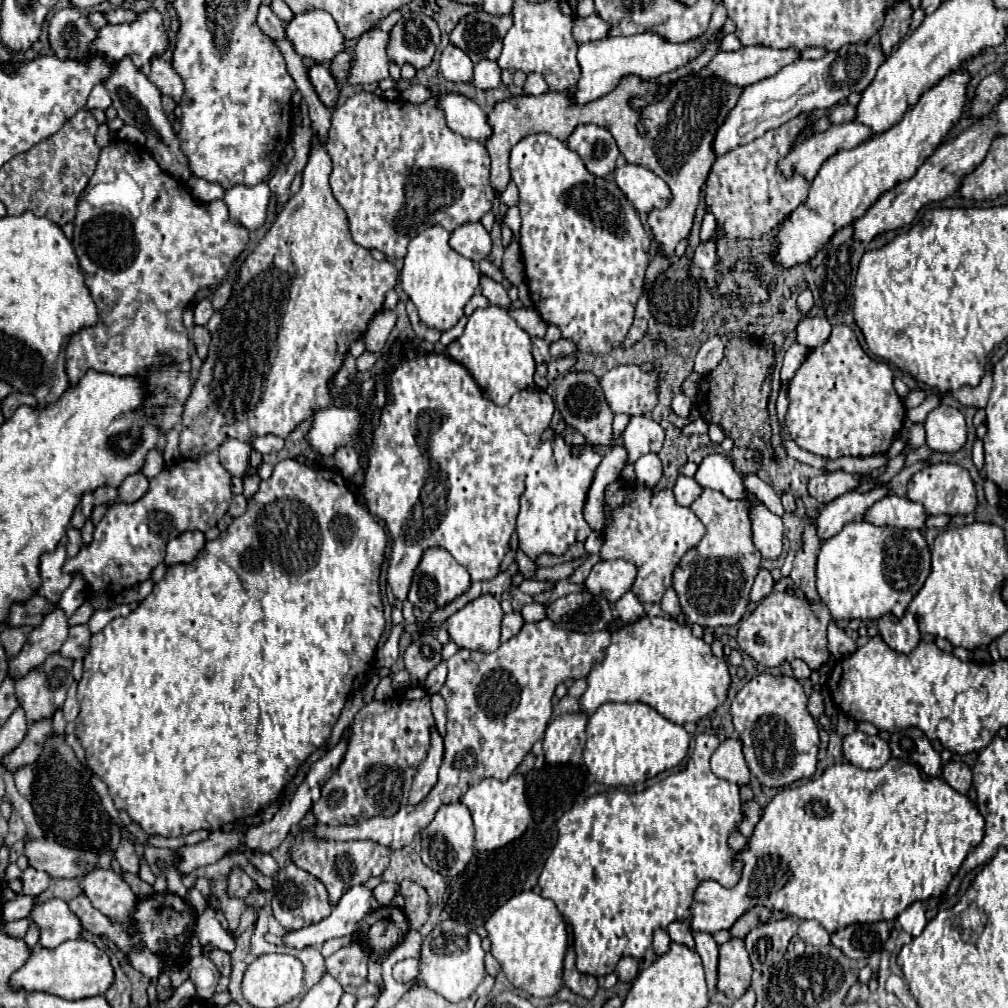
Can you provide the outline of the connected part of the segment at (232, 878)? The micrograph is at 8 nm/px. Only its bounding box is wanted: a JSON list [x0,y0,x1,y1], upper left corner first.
[228,866,258,898]

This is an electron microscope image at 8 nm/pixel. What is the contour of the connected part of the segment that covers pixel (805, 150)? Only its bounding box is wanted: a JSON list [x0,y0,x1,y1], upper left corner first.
[778,120,876,180]

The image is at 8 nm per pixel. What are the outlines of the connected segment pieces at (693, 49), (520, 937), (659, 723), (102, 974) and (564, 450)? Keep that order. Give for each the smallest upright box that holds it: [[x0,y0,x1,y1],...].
[[568,2,728,102],[484,892,568,996],[584,702,690,786],[10,940,114,1000],[516,434,602,560]]

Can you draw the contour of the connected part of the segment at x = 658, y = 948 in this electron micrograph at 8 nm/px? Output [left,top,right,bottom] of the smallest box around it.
[653,930,671,956]

